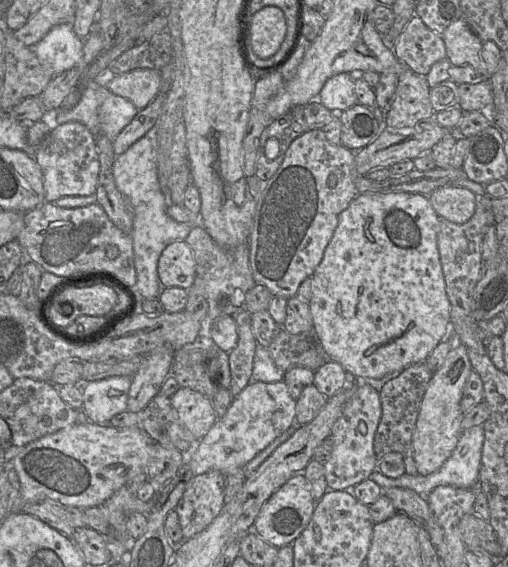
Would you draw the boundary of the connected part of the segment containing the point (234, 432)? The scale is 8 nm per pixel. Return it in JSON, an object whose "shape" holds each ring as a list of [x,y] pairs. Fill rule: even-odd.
{"shape":[[[251,381],[233,398],[226,414],[218,418],[207,434],[197,441],[197,449],[186,455],[186,462],[194,476],[216,470],[226,473],[243,468],[273,440],[292,427],[296,416],[294,400],[285,382]]]}

